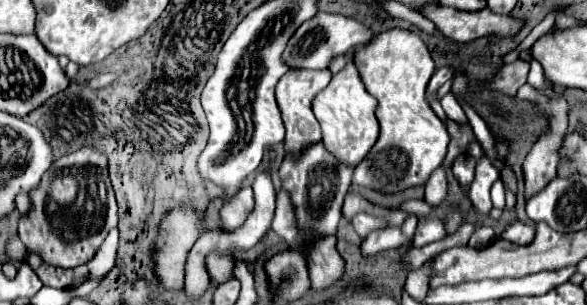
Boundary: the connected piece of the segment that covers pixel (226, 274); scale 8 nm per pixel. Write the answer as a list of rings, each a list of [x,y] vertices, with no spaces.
[[[209,253],[207,255],[207,271],[219,281],[227,281],[233,277],[233,259],[231,255],[221,255],[221,253]]]

